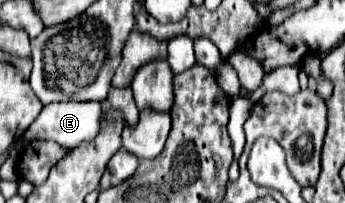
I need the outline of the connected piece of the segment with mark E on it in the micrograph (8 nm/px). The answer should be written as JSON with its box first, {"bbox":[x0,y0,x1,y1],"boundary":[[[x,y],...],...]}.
{"bbox":[24,101,104,149],"boundary":[[[84,101],[84,103],[50,103],[48,107],[44,107],[40,111],[40,115],[36,117],[36,121],[26,129],[24,133],[24,141],[32,143],[36,139],[40,141],[56,141],[58,145],[66,147],[66,149],[74,149],[84,141],[94,141],[102,129],[102,121],[104,121],[104,109],[100,101]]]}

